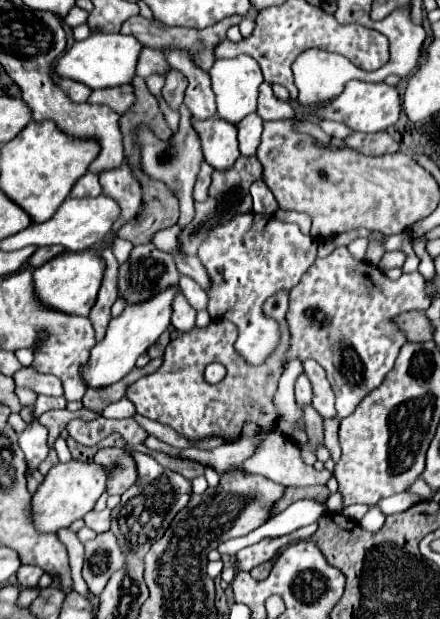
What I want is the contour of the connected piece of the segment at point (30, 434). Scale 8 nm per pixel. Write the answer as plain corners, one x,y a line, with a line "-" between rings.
32,419
26,429
18,435
18,445
26,455
26,463
30,469
38,469
38,465
48,457
48,445
46,445
46,427
38,423
38,419

